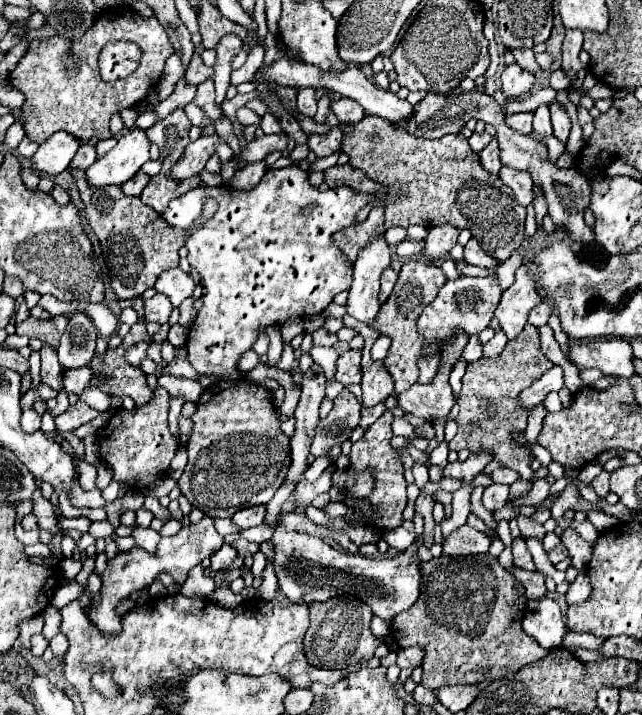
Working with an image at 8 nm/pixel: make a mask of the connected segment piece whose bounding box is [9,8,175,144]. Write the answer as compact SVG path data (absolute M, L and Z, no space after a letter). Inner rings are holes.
M109 8L103 10L95 24L79 40L63 40L61 36L31 40L25 56L17 68L9 74L13 88L27 96L23 106L25 132L37 144L45 142L51 134L65 130L79 140L97 136L99 140L109 138L109 120L115 112L131 108L147 98L147 92L163 74L165 60L173 54L173 44L167 38L165 28L155 16L143 18L133 8ZM109 38L127 38L139 42L143 58L139 68L123 80L103 82L97 68L97 58Z

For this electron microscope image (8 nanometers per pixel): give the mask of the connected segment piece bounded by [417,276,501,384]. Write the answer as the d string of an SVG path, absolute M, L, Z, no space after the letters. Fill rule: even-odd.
M485 276L485 278L457 278L457 280L447 280L445 286L439 290L437 298L423 310L419 316L419 334L423 334L425 344L423 344L423 356L419 362L419 384L428 384L433 380L440 364L440 352L445 338L455 330L461 328L469 336L479 334L483 328L489 326L493 312L501 300L501 288L497 284L495 276ZM431 342L437 342L437 352L428 355L426 350Z

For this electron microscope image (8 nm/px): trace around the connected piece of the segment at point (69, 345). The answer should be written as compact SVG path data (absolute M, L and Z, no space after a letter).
M81 312L73 314L69 318L65 334L61 336L59 364L65 370L89 366L89 362L93 360L93 354L95 354L97 334L99 332L87 314L81 314Z

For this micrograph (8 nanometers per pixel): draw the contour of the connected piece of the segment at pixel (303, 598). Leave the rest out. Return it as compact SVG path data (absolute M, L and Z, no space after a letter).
M277 524L271 542L275 546L273 568L283 594L291 602L311 604L325 602L339 594L355 594L373 608L375 616L391 622L395 614L411 608L419 596L421 561L417 557L418 544L423 543L422 535L405 552L393 558L365 558L361 554L345 554L317 536L289 532L283 524Z

